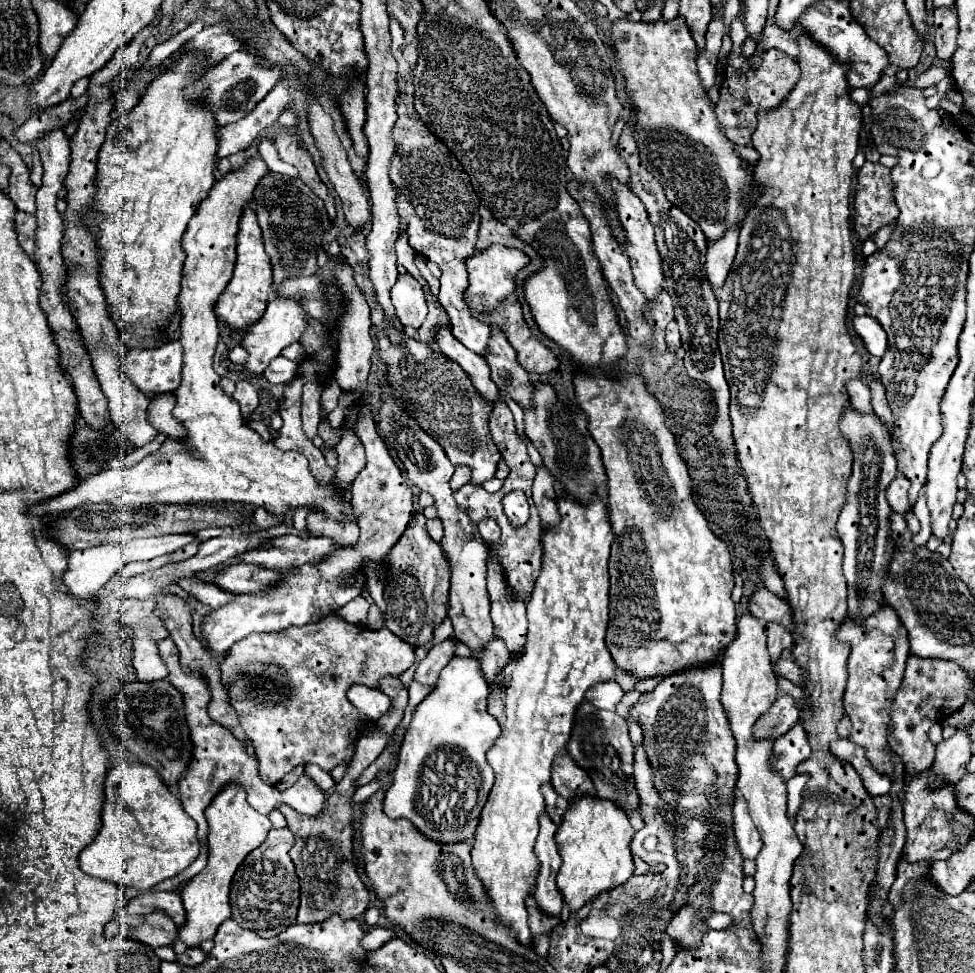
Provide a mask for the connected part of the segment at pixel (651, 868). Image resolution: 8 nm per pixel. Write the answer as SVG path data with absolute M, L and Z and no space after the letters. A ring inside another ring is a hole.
M633 857L633 863L635 863L633 875L647 875L647 873L659 873L659 871L661 871L659 865L649 865L649 863L645 863L645 861L639 859L639 857Z

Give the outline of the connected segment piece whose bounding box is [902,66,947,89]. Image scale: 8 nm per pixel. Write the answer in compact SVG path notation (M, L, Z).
M933 66L922 73L916 80L902 83L902 86L916 87L925 89L931 85L937 84L946 76L947 69L940 66Z

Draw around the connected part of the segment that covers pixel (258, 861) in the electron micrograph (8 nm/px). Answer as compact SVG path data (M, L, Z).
M287 827L271 829L267 841L245 857L245 861L239 865L239 869L233 877L233 883L231 883L231 909L233 909L233 915L231 915L231 919L237 921L243 929L255 931L259 937L273 937L273 935L281 933L283 929L287 929L289 925L295 923L297 907L299 907L299 879L295 875L295 865L289 857L289 849L293 847L293 843L295 843L293 833Z

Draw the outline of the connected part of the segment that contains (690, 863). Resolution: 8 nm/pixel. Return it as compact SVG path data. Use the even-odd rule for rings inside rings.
M719 663L665 677L653 691L641 695L631 709L631 715L643 729L645 755L655 775L653 787L663 799L661 809L675 831L679 831L675 833L675 855L681 863L681 879L673 895L673 911L679 911L689 903L691 887L705 877L701 873L701 859L705 857L709 835L715 833L715 829L733 829L731 809L737 783L735 739L721 707ZM709 785L719 789L719 805L715 811L705 795L705 787Z

